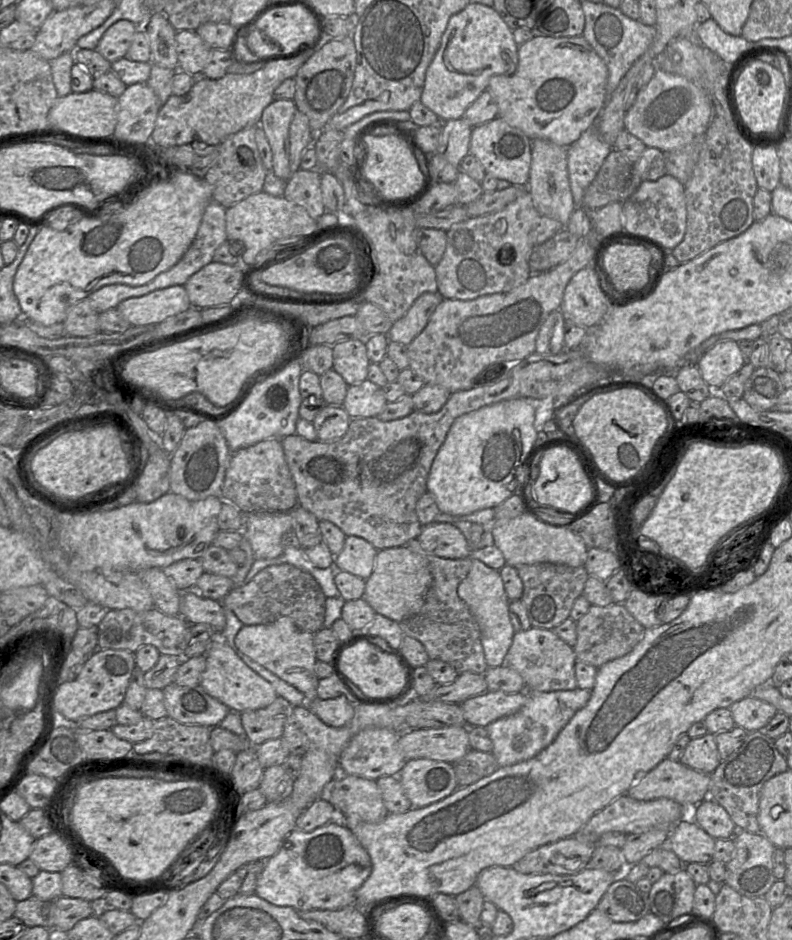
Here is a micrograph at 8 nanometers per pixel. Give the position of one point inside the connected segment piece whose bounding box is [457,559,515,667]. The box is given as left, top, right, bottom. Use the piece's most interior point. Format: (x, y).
(482, 590)

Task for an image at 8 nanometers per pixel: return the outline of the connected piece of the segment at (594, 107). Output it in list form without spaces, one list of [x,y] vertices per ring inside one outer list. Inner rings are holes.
[[[536,34],[519,45],[518,66],[511,75],[495,75],[487,90],[494,96],[499,117],[523,131],[530,139],[547,139],[559,146],[569,147],[596,122],[607,102],[608,69],[604,61],[582,36],[552,37]]]

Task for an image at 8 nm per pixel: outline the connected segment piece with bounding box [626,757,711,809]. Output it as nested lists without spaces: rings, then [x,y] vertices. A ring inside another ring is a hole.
[[[668,757],[640,777],[626,792],[639,801],[668,798],[691,809],[709,797],[710,774]]]

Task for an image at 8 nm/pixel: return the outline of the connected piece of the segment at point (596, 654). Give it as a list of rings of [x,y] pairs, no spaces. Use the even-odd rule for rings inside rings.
[[[613,603],[601,607],[591,605],[588,612],[576,622],[577,640],[573,647],[576,660],[596,668],[628,654],[643,638],[645,628],[627,611],[624,604]]]

